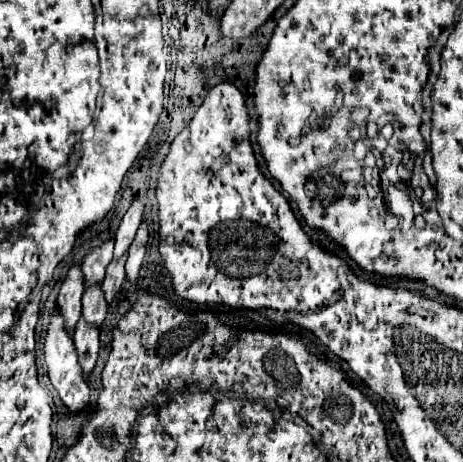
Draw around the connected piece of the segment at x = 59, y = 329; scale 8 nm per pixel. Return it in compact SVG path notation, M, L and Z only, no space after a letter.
M55 306L55 312L49 320L47 326L47 338L45 338L45 362L47 362L47 374L51 384L55 386L55 390L59 392L61 400L65 402L65 406L69 408L71 414L81 414L87 410L89 406L89 386L83 378L81 366L77 362L77 348L73 344L73 338L67 332L67 326L63 324L63 316L59 306Z

